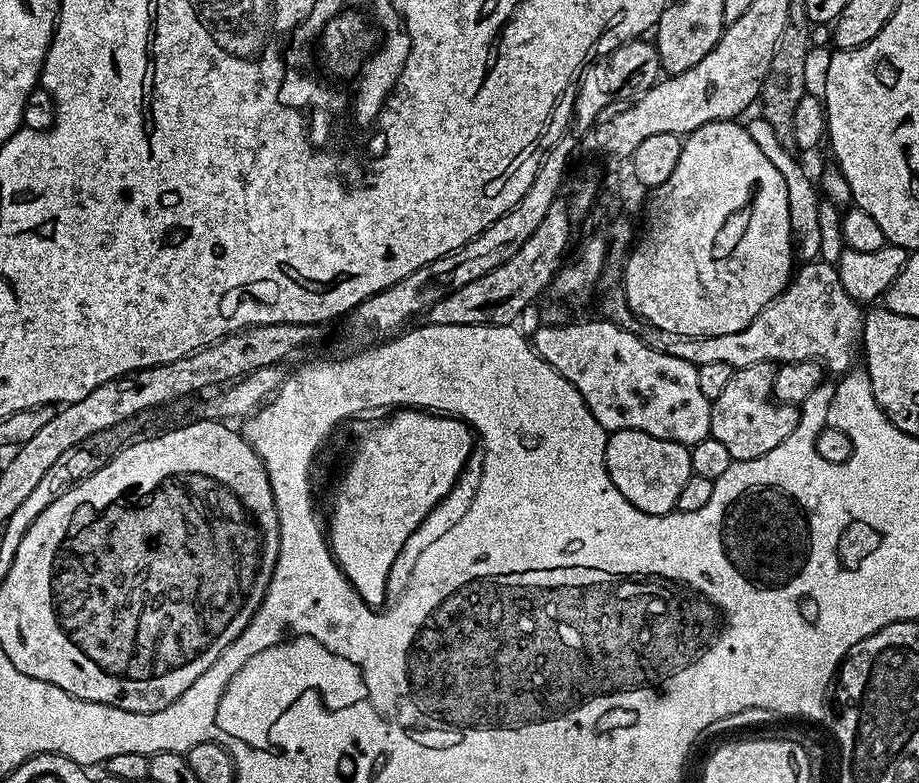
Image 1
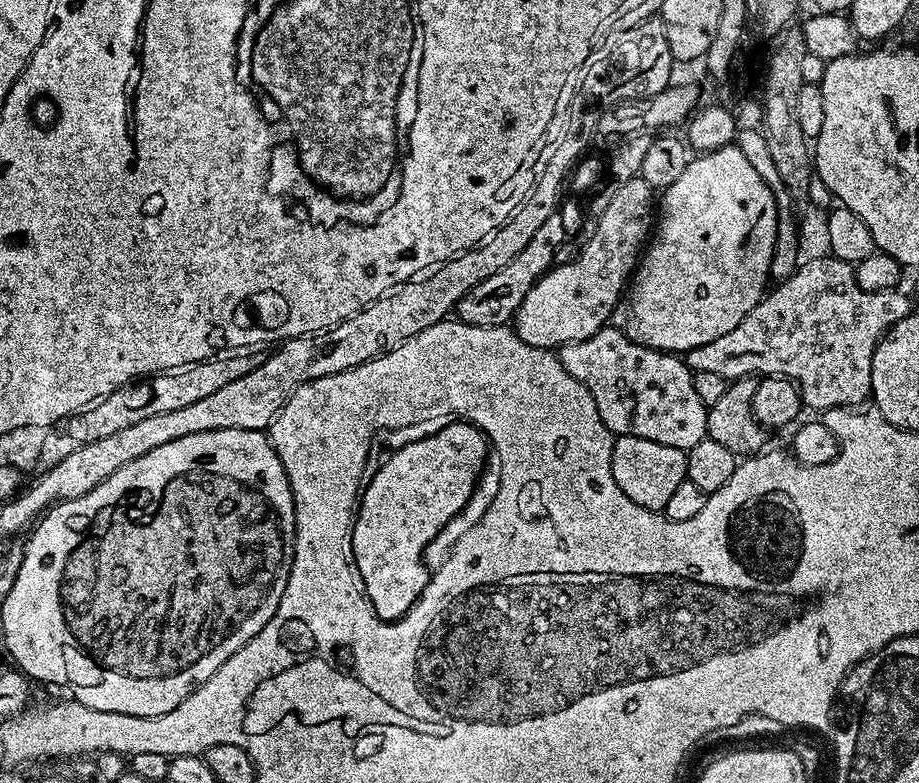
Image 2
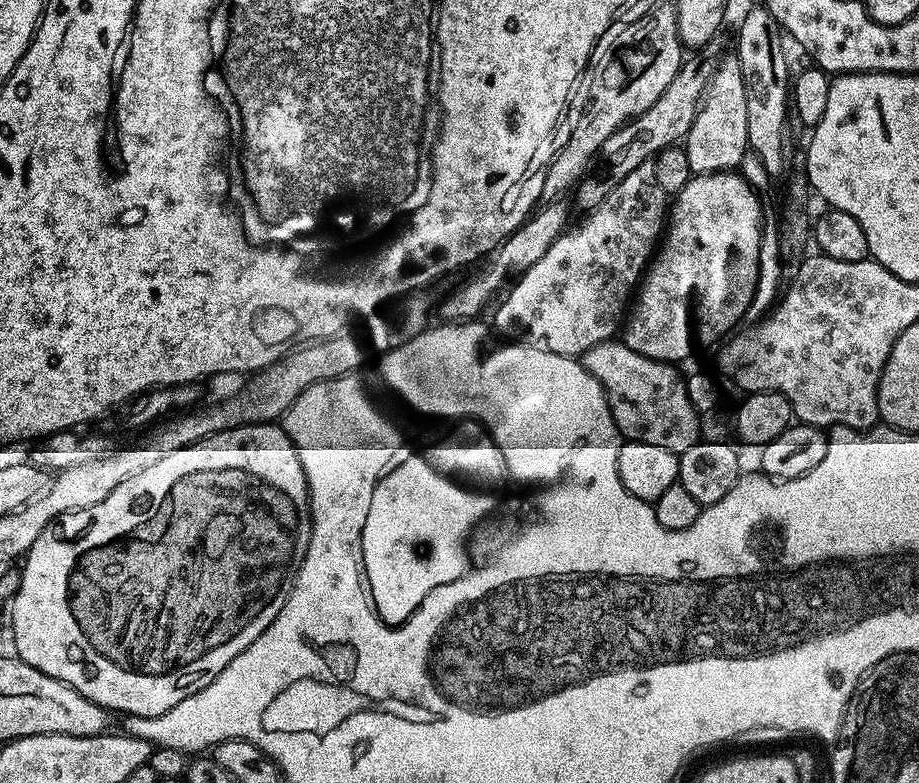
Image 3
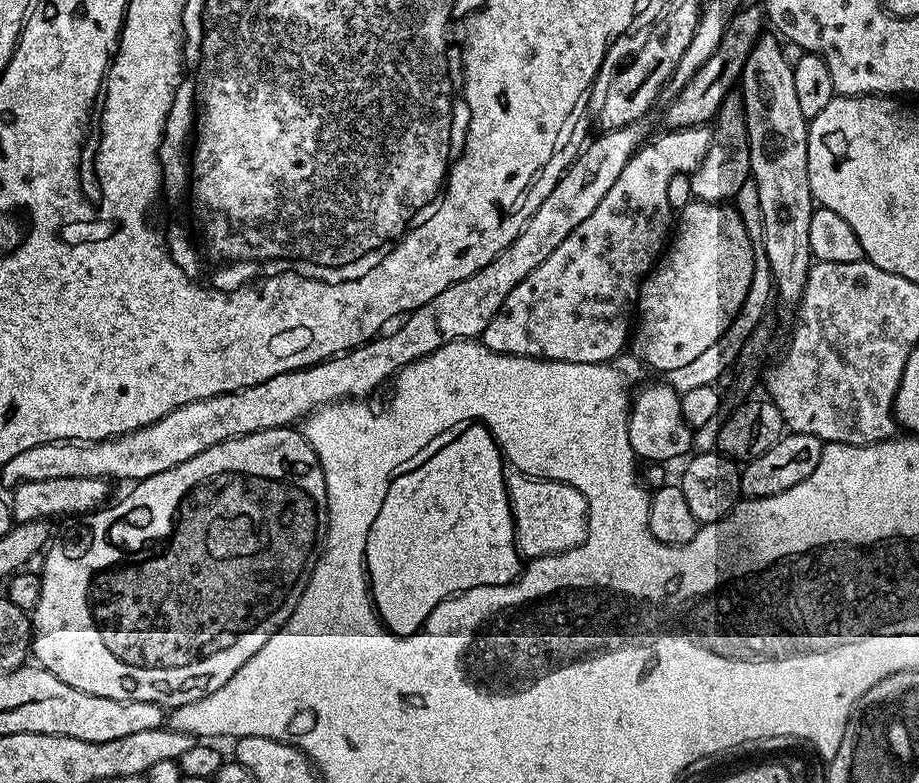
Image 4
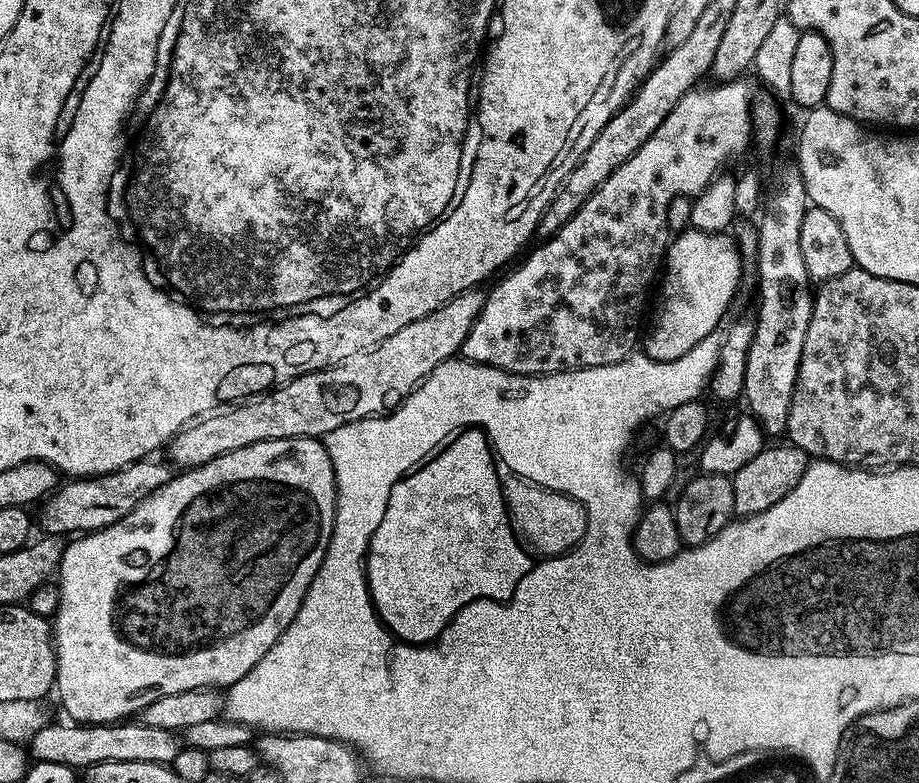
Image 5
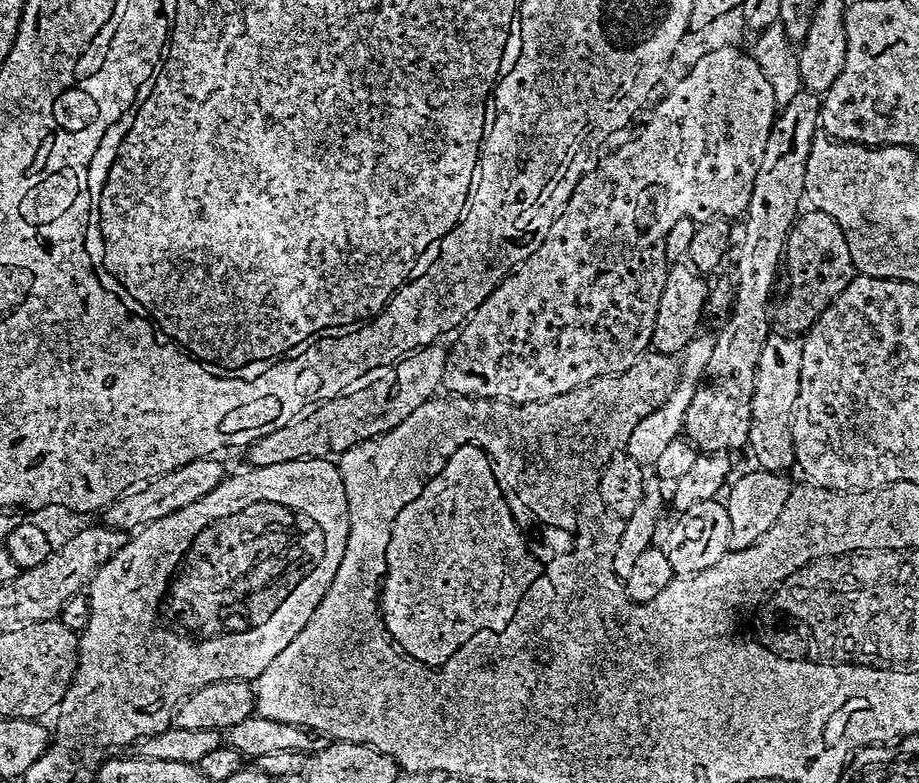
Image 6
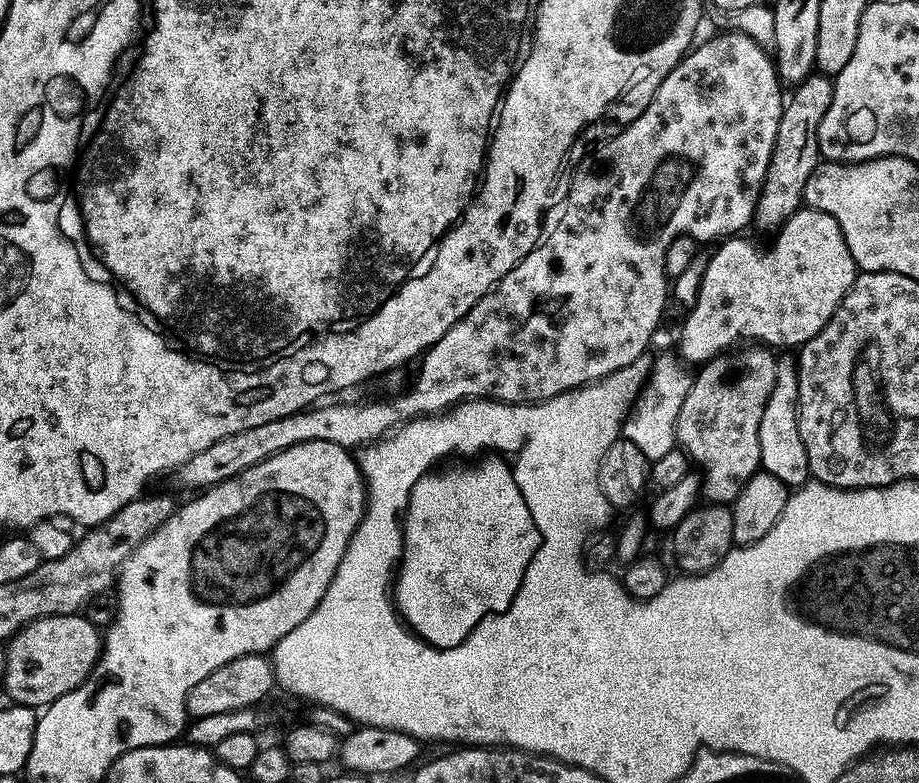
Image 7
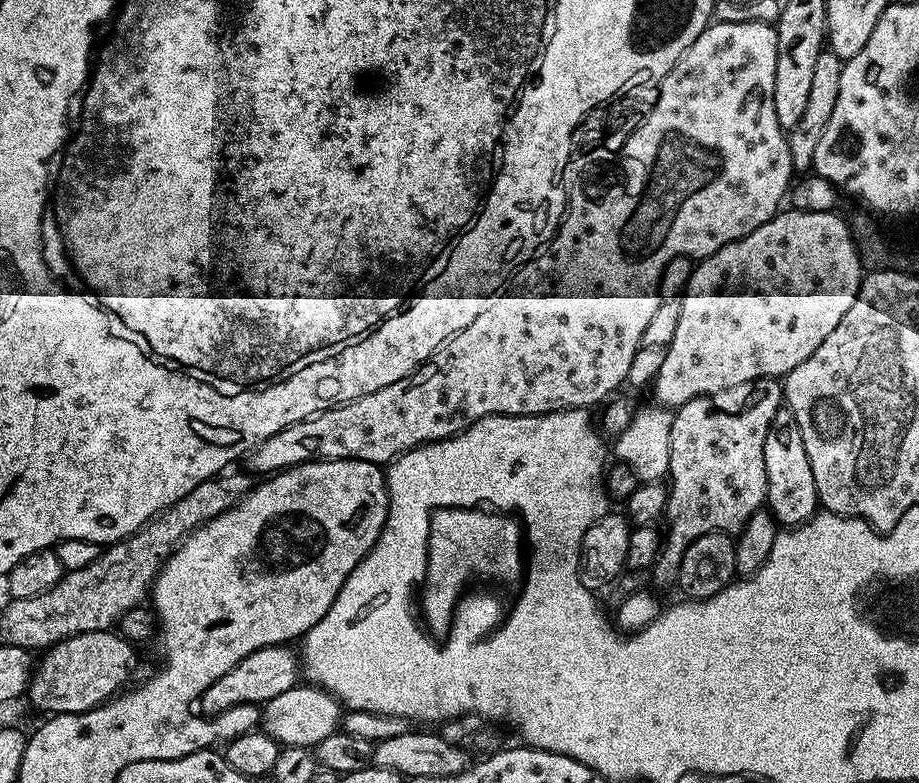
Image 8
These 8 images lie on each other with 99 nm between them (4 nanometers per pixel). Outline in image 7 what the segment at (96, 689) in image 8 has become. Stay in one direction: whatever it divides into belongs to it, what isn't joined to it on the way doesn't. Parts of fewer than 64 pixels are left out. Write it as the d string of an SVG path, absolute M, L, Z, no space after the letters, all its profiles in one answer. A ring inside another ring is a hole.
M76 616L71 620L48 620L41 624L39 621L32 621L25 625L15 640L7 643L8 665L4 668L4 688L13 705L25 710L43 710L49 704L54 703L62 694L81 687L84 680L91 674L92 668L97 667L102 656L102 636L96 633L96 628L84 616Z

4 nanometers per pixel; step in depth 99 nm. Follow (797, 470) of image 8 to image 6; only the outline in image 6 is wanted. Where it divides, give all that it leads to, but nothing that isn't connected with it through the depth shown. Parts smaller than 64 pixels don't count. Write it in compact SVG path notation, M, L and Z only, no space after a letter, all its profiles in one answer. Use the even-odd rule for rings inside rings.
M769 331L758 358L754 378L752 425L748 431L747 447L756 455L756 464L773 470L788 470L796 464L792 415L798 402L798 386L802 374L803 339L788 332Z

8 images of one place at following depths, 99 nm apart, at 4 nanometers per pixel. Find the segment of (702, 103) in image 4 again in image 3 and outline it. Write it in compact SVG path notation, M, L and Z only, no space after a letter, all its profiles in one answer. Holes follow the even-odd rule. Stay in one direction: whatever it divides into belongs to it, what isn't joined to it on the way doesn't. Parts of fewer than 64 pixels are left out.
M723 35L710 38L710 42L705 48L699 49L695 54L683 61L674 74L674 82L662 90L662 98L650 106L641 116L634 116L623 128L619 128L606 142L601 146L598 153L599 159L604 159L604 180L585 179L583 183L575 189L576 200L584 207L584 210L591 210L604 201L604 198L626 178L626 174L631 174L638 170L638 166L649 163L655 157L657 152L664 148L671 148L684 142L687 138L687 132L694 125L697 109L705 97L705 92L709 86L709 80L716 72L716 66L720 63L721 57L726 52L724 47Z

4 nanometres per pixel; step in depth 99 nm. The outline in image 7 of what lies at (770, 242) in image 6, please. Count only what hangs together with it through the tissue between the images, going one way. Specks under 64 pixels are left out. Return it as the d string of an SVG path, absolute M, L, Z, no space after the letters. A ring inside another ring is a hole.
M823 74L808 76L801 84L795 85L792 97L787 97L782 118L778 122L778 134L774 142L774 150L770 158L768 173L756 203L754 228L760 232L775 234L780 231L795 212L799 212L804 204L806 182L814 174L821 163L820 147L818 146L818 126L830 110L832 101L833 81ZM752 346L756 348L748 348L745 352L740 352L731 360L728 354L721 354L705 363L704 368L699 373L695 373L692 385L690 386L690 394L686 394L686 402L682 402L682 410L678 410L678 422L676 423L676 443L683 451L687 452L689 461L693 465L701 464L704 467L702 471L702 492L709 501L727 505L729 502L736 500L738 494L746 486L746 482L760 468L760 443L758 442L758 426L762 422L762 412L766 410L766 402L770 398L770 394L774 390L774 382L776 381L776 362L777 357L774 355L773 349L768 346Z

